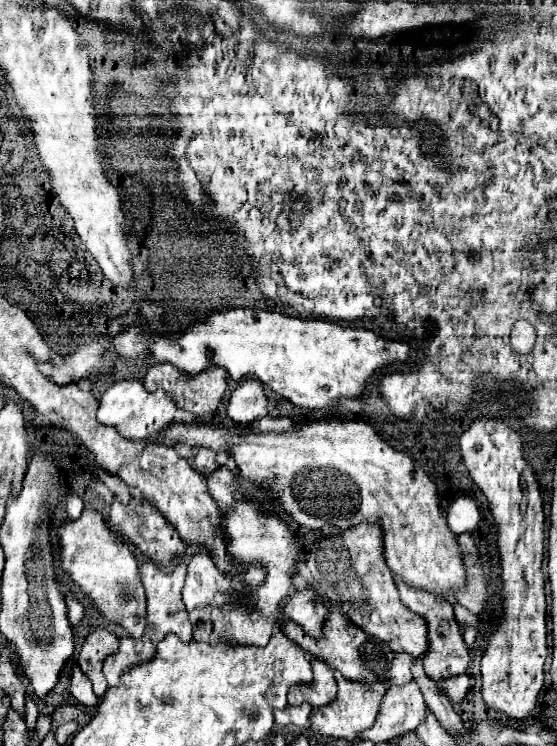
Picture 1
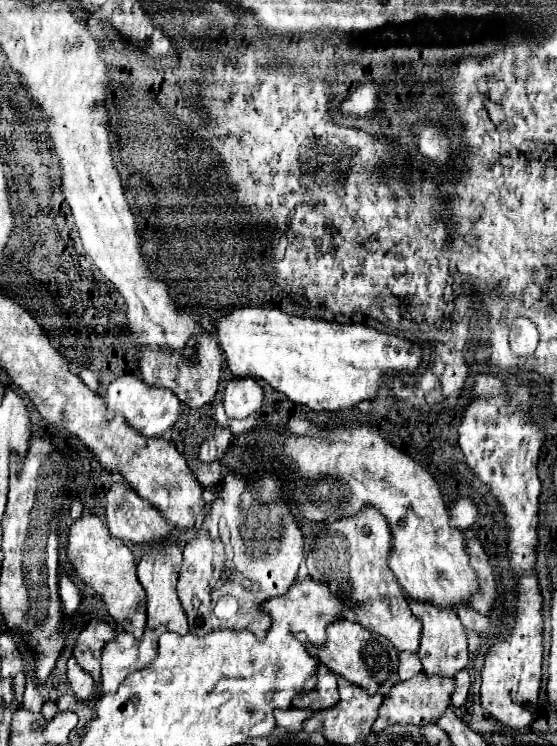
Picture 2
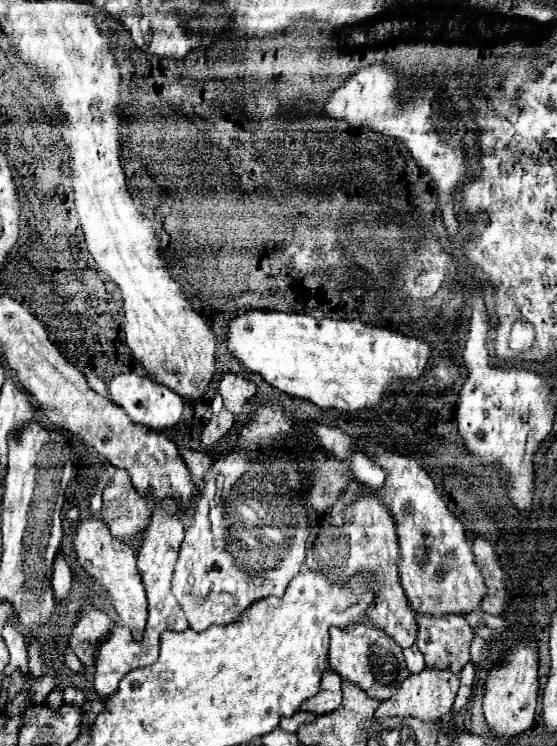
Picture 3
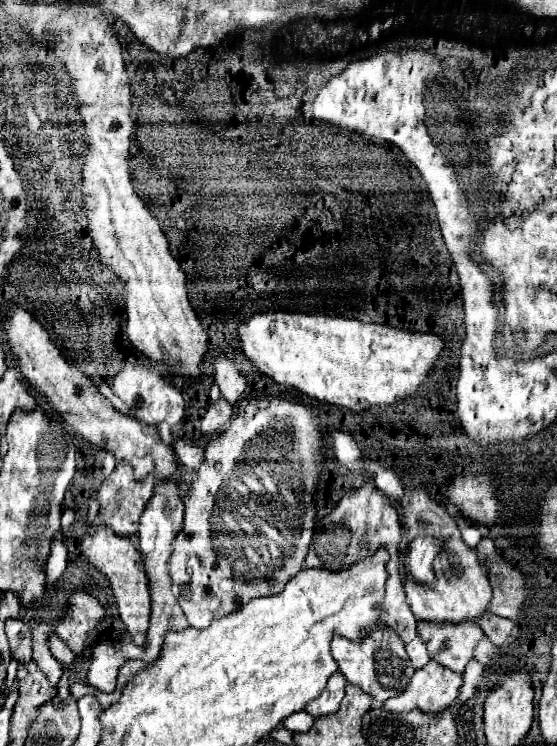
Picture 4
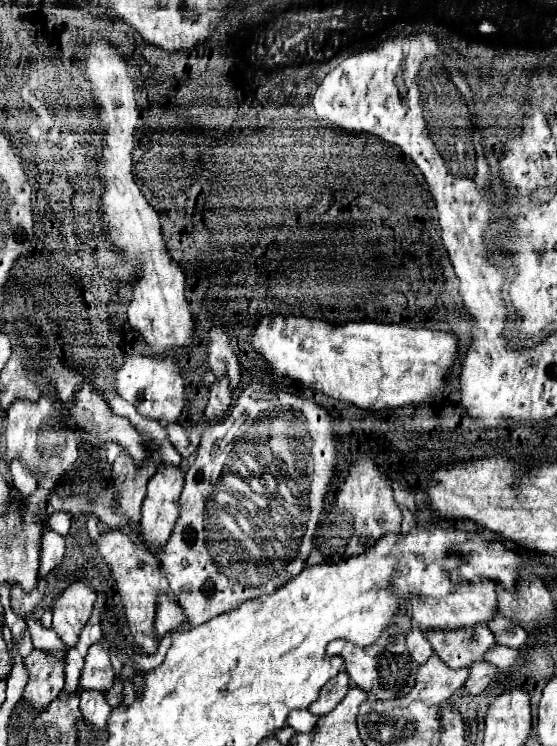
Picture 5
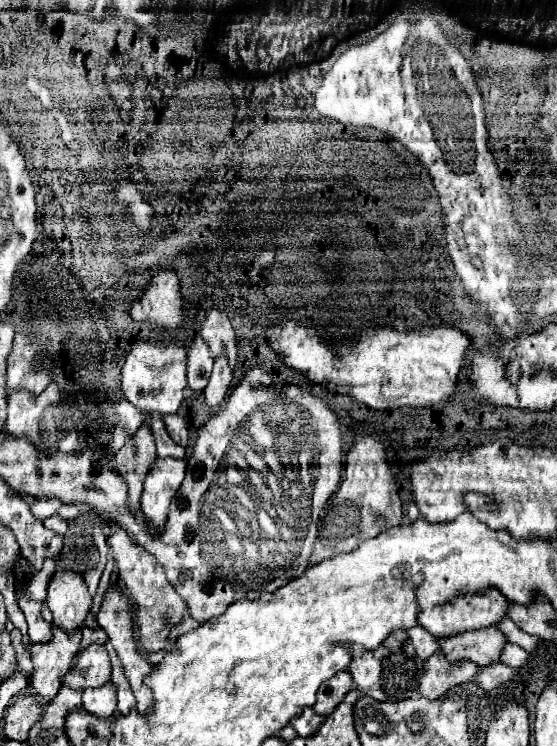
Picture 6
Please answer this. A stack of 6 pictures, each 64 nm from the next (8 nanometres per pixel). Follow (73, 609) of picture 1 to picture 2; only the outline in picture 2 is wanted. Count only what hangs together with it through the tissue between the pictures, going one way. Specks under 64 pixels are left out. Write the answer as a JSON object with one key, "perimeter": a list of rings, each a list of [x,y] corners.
{"perimeter":[[[60,568],[60,598],[62,598],[66,614],[76,616],[76,612],[78,612],[78,608],[82,604],[82,598],[80,598],[78,588],[72,584],[70,576],[64,572],[64,568]]]}

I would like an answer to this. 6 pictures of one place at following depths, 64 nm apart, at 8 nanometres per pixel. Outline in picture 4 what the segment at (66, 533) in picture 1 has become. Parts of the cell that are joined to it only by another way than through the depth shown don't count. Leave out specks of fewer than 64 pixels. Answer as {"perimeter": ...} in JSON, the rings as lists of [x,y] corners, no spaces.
{"perimeter":[[[97,524],[87,526],[80,548],[88,564],[108,580],[114,598],[120,604],[120,620],[126,624],[132,640],[138,646],[142,646],[146,640],[146,630],[150,620],[150,592],[148,592],[148,578],[140,560],[140,552],[134,548],[130,538],[118,536],[107,526]]]}

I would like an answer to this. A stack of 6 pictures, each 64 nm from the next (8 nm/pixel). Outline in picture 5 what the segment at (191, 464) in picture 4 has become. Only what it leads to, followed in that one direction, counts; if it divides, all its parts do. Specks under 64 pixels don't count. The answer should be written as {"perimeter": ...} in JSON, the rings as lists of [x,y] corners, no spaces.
{"perimeter":[[[168,424],[168,436],[170,436],[170,444],[180,452],[184,460],[188,460],[190,456],[196,456],[198,448],[192,448],[182,424]]]}

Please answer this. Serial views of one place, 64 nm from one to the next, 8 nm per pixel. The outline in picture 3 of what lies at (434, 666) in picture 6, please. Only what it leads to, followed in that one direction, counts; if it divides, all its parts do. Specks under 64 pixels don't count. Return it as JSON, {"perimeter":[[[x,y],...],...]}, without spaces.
{"perimeter":[[[422,670],[416,676],[408,676],[396,690],[396,694],[388,700],[384,700],[378,710],[376,710],[376,720],[384,720],[384,718],[418,718],[422,722],[436,722],[440,718],[444,718],[454,704],[454,696],[458,690],[458,676],[450,674],[450,672],[432,672],[432,670]]]}

